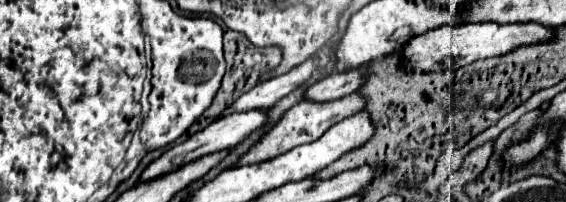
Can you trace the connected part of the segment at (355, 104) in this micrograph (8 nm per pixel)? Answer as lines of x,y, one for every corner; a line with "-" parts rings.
358,91
352,93
352,95
348,95
348,97
334,99
334,101
322,101
322,103
318,103
318,101
302,101
302,103
298,103
298,105
294,105
294,107
280,119
280,123
278,123
270,133
266,133
266,135
260,139
260,143
258,143
256,147
252,147
252,149
240,159
238,165
262,163
262,161
268,161
268,159
272,159
272,157
278,157
278,155
290,151
290,149
294,149
294,147
298,147
298,145
312,143
312,141
316,141
318,137
322,137
322,135
330,129
330,125
334,125
334,123
338,123
338,121
342,121
342,119
346,119
346,117
350,117
350,115
362,111
366,105
368,105
368,97
362,95
362,93
358,93

